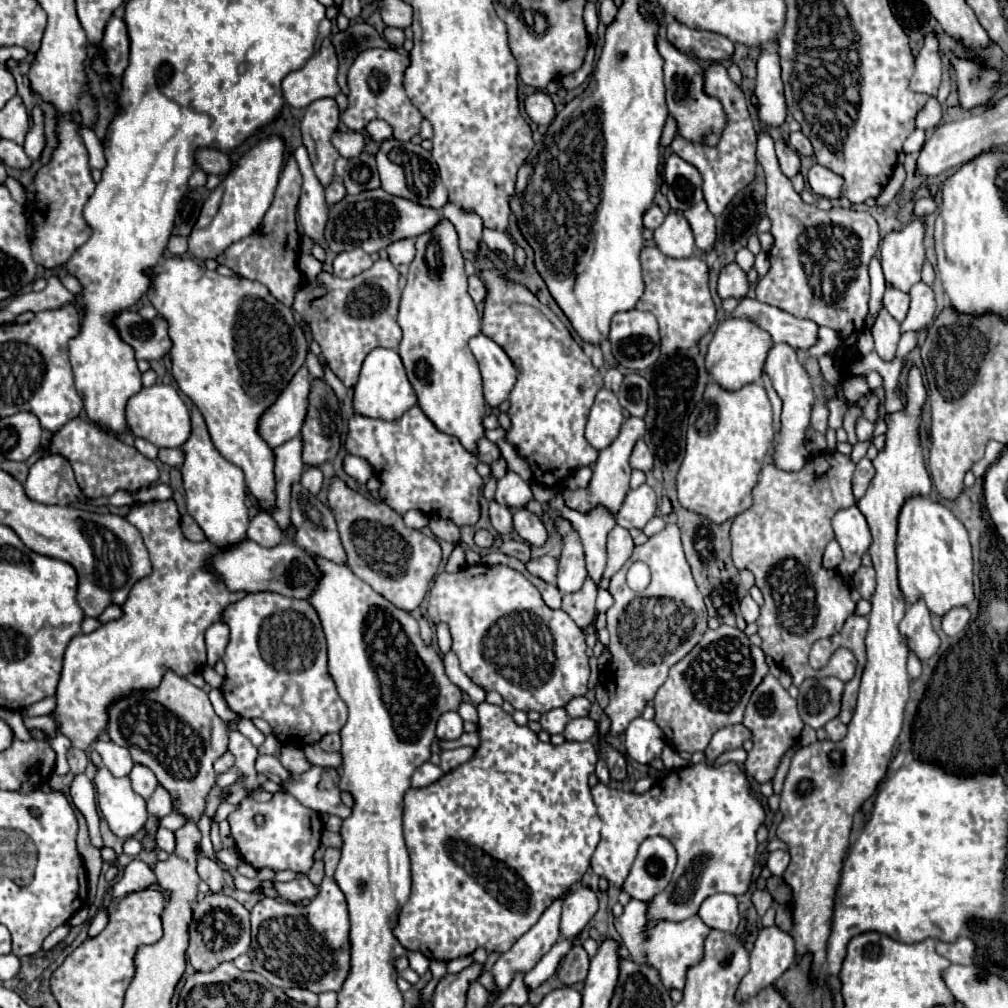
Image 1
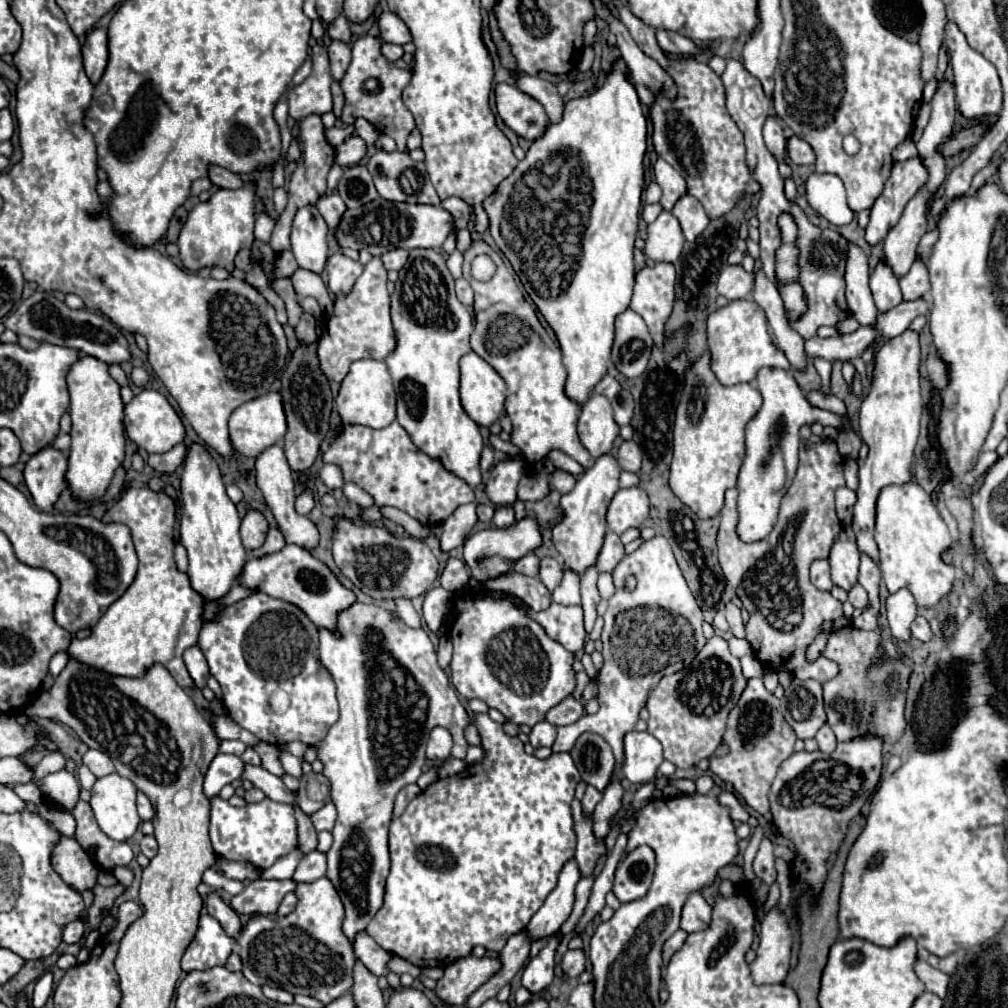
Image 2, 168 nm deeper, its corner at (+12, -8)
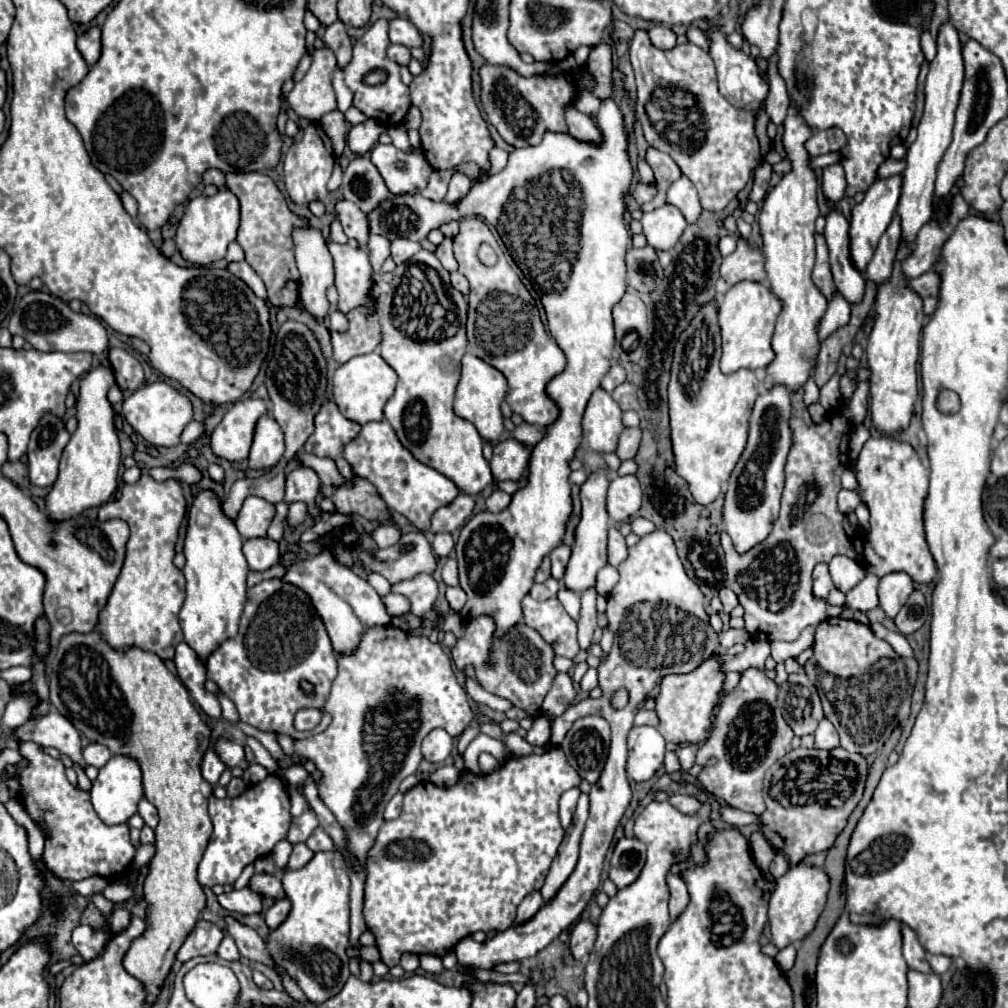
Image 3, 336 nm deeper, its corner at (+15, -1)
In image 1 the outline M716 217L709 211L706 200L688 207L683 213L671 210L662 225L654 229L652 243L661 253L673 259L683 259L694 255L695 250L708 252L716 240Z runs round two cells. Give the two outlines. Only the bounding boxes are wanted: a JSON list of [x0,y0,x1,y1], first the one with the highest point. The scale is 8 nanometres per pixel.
[[683,200,716,252],[653,210,695,259]]

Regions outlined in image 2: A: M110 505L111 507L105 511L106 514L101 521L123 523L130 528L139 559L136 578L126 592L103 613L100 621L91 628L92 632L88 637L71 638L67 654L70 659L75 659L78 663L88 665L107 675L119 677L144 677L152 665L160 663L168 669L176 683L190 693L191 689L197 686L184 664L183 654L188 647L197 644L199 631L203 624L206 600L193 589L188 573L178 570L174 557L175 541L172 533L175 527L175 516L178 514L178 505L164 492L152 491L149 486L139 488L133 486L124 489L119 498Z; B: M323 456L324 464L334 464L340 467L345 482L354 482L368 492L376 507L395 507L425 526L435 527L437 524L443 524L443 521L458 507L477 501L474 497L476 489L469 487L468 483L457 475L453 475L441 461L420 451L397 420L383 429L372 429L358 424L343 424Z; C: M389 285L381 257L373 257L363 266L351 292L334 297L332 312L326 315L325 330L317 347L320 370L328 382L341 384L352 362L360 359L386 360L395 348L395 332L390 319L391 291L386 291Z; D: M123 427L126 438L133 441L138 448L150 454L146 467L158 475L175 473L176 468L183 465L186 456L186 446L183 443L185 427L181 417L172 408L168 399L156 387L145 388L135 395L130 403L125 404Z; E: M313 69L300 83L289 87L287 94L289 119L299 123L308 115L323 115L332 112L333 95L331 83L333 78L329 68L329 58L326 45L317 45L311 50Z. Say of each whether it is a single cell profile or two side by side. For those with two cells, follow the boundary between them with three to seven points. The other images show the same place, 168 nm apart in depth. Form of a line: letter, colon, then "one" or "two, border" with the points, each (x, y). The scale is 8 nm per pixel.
A: one
B: one
C: one
D: two, border (182, 442), (175, 444), (166, 452), (150, 454)
E: one

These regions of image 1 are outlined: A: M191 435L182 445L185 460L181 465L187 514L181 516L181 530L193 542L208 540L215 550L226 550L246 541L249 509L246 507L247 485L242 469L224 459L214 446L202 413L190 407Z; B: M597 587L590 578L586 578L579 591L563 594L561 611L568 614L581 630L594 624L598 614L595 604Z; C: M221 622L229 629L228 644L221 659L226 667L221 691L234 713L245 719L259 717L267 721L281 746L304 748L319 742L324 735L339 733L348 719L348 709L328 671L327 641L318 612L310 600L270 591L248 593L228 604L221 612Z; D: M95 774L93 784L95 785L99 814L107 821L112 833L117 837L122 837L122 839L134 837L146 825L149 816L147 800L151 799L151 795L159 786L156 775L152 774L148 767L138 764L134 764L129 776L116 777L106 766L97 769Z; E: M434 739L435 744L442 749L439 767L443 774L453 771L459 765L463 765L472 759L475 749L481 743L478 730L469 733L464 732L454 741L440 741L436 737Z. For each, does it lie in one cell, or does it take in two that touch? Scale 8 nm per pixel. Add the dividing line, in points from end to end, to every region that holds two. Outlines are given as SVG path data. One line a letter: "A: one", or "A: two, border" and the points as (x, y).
A: two, border (187, 514), (191, 516), (206, 539)
B: one
C: one
D: two, border (129, 776), (131, 786), (146, 800)
E: two, border (474, 749), (471, 746), (463, 745), (442, 750)

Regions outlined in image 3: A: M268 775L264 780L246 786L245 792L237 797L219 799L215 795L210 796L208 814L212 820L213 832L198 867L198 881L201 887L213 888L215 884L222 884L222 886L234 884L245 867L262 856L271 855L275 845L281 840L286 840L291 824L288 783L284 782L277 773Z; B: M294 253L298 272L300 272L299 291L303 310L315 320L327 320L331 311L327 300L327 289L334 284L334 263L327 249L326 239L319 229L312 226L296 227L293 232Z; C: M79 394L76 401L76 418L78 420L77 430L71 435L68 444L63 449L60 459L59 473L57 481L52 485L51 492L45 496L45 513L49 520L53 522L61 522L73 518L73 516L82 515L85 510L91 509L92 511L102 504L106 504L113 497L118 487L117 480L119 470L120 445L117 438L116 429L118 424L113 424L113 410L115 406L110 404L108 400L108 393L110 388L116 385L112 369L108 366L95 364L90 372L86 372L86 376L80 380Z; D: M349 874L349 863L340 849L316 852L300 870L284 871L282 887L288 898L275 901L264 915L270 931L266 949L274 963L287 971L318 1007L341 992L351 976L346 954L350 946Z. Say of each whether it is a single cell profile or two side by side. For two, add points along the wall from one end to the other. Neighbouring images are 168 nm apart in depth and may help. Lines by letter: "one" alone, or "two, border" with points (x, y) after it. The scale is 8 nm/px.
A: one
B: one
C: one
D: two, border (288, 898), (290, 902), (288, 913), (270, 931)

